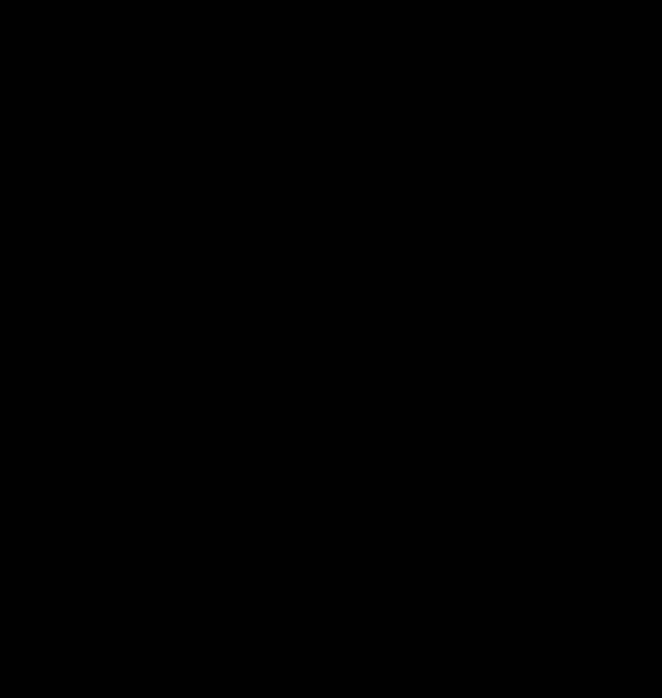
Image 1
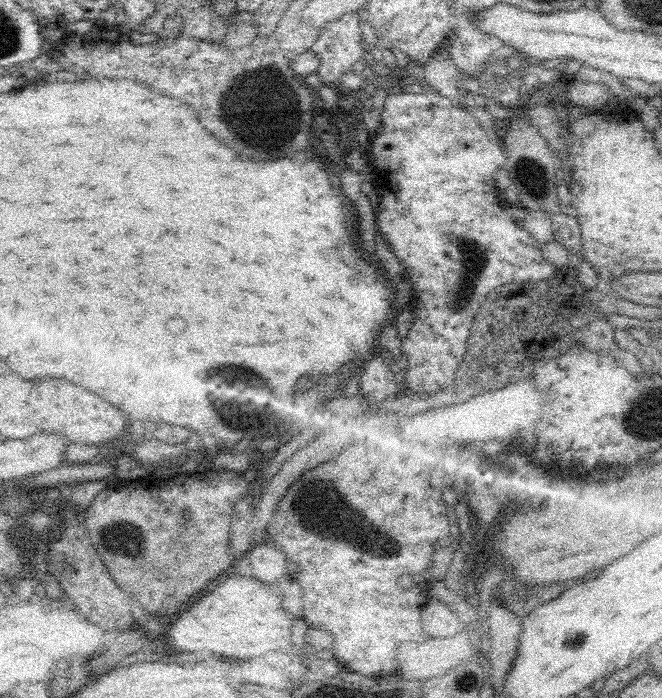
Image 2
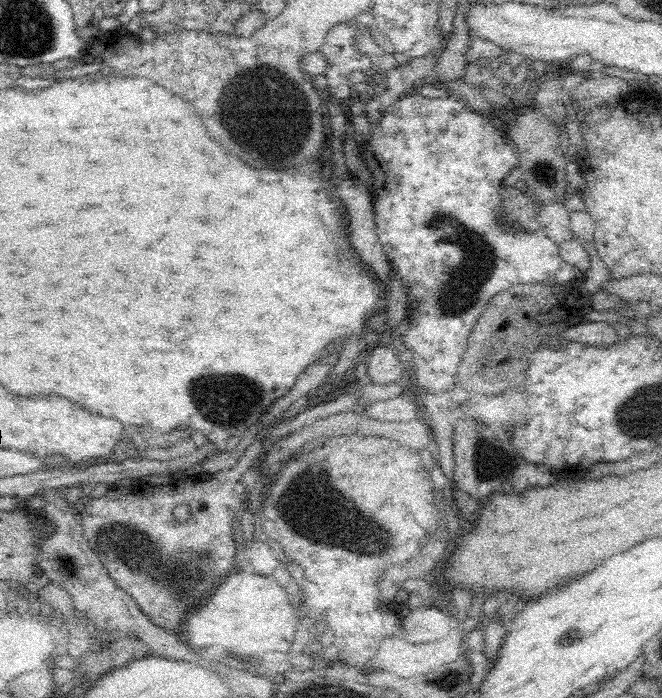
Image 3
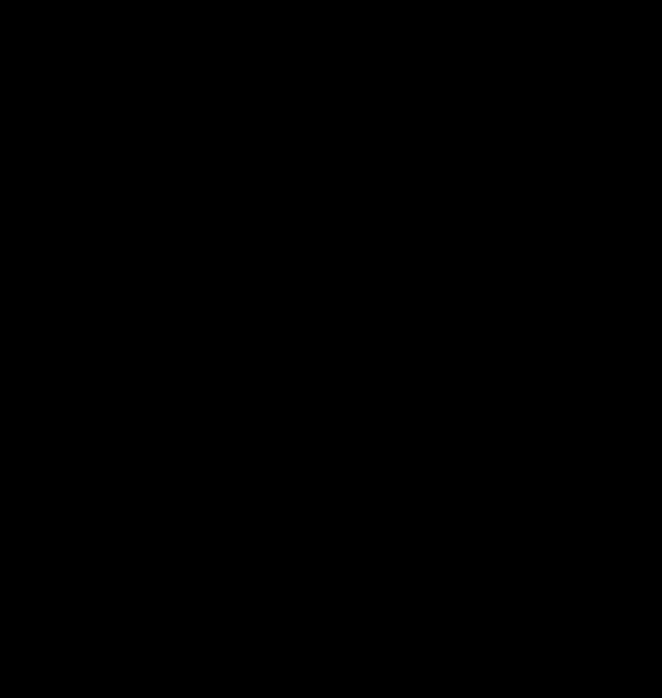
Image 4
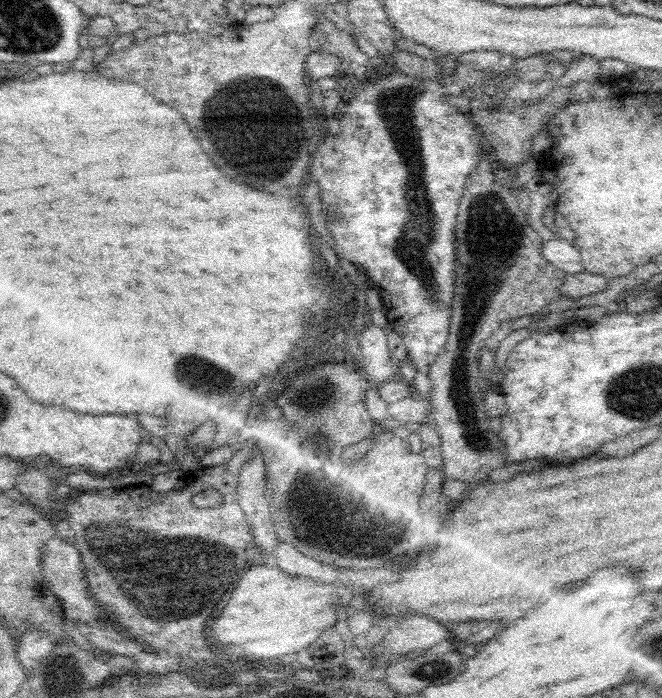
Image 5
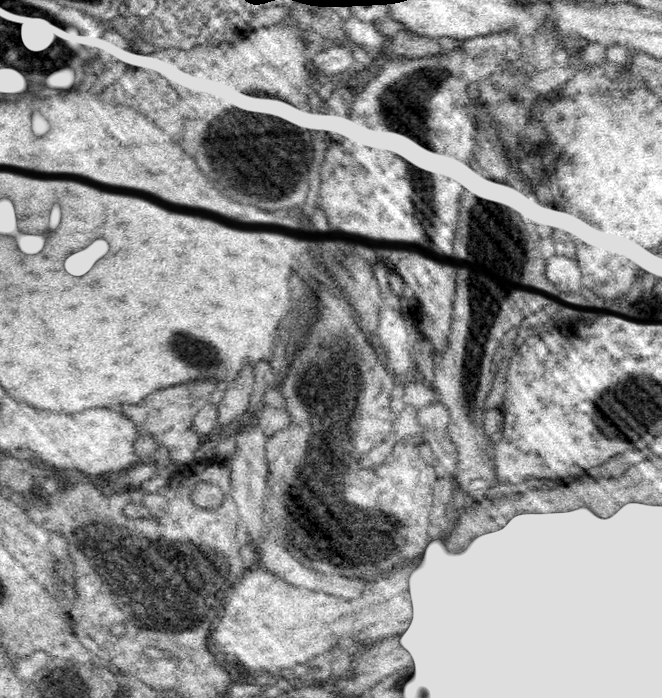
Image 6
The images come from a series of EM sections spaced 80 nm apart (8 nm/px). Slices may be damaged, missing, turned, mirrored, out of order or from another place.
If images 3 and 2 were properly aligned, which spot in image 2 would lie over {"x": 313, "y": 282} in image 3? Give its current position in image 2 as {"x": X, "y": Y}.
{"x": 306, "y": 279}

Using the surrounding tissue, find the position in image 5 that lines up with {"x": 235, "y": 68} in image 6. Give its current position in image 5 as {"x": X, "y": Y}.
{"x": 235, "y": 58}

